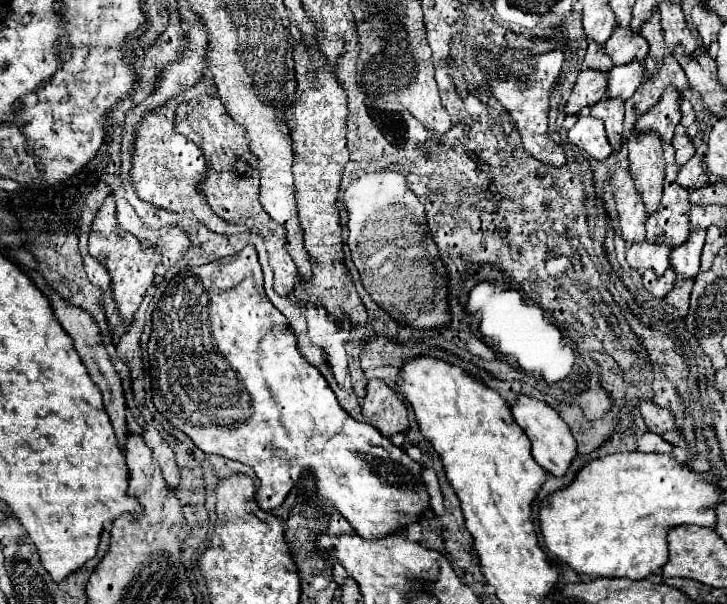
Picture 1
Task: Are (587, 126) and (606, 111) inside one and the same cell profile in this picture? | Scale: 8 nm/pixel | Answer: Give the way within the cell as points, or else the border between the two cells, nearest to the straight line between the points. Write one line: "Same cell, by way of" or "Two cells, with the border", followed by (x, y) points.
Two cells, with the border (588, 112), (593, 117), (601, 119), (602, 124), (604, 124), (605, 126), (605, 131), (608, 135), (609, 143), (613, 146), (614, 151)

